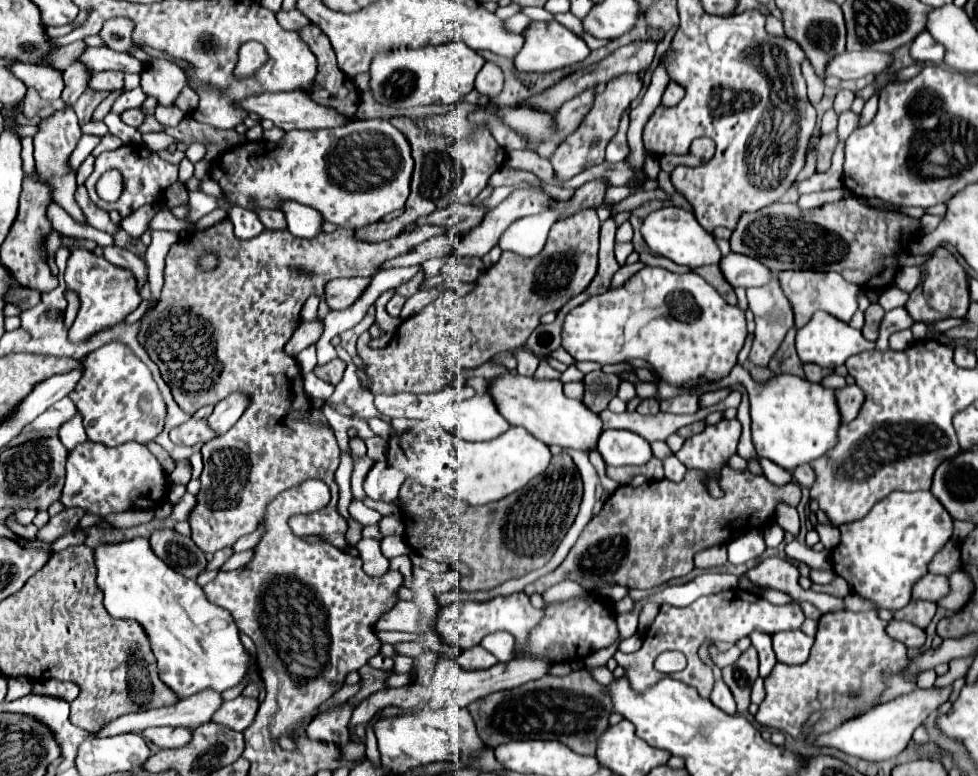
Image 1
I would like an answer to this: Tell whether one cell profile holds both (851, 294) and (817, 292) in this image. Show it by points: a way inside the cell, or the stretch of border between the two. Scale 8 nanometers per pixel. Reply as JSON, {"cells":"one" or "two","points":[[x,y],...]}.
{"cells":"one","points":[[834,294]]}

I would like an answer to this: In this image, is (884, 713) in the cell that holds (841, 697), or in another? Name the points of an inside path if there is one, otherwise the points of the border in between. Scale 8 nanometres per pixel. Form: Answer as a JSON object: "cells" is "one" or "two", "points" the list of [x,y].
{"cells":"two","points":[[813,743],[819,736],[831,732],[831,730],[842,726],[849,720],[854,720],[866,714],[870,707],[874,707],[877,704]]}

